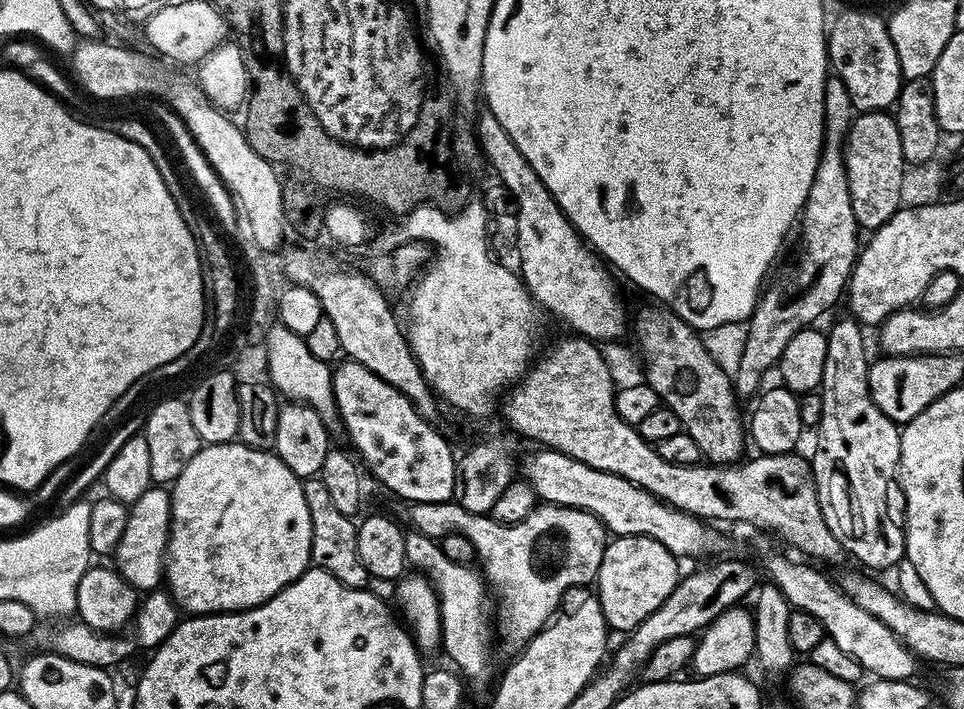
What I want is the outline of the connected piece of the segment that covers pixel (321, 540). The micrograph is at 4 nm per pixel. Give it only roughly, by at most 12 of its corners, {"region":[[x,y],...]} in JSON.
{"region":[[319,478],[303,481],[312,564],[351,588],[370,577],[357,521]]}

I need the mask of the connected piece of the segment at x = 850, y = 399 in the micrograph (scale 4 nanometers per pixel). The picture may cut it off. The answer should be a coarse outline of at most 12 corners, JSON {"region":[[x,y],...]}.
{"region":[[865,329],[826,332],[810,456],[843,551],[895,569],[901,429],[868,385]]}

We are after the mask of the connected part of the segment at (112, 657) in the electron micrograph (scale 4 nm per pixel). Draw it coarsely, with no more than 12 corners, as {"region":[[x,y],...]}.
{"region":[[164,590],[147,593],[134,638],[99,634],[79,620],[48,622],[30,640],[41,651],[114,668],[137,648],[159,647],[182,613]]}

